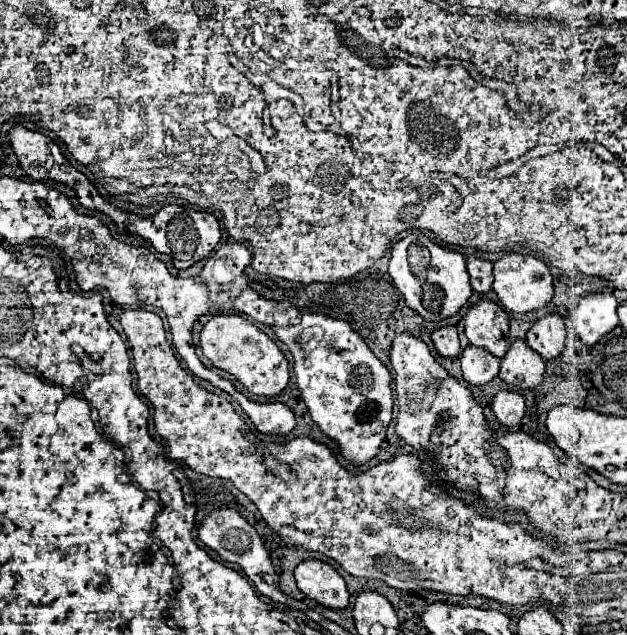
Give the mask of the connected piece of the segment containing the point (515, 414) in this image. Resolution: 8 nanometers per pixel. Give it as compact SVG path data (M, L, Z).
M500 391L500 393L496 393L496 397L492 401L492 413L504 429L512 429L512 427L520 425L522 417L524 417L524 409L526 409L524 397L514 391Z

